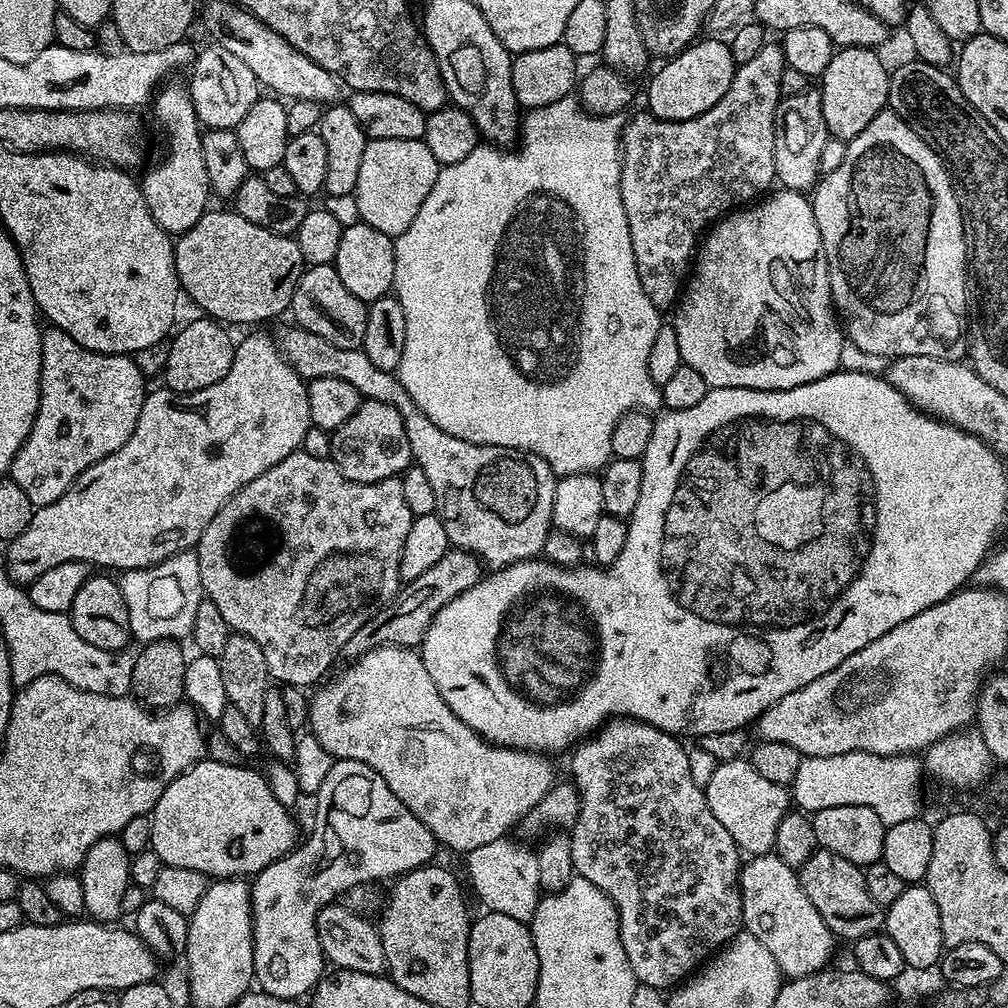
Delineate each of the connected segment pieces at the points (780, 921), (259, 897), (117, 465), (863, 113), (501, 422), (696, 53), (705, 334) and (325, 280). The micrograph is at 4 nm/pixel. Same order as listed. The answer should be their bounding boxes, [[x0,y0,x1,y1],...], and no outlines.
[[740,854,838,977],[250,760,438,1001],[6,330,313,585],[818,48,890,141],[392,95,662,477],[647,38,737,120],[670,188,846,390],[290,263,368,348]]

